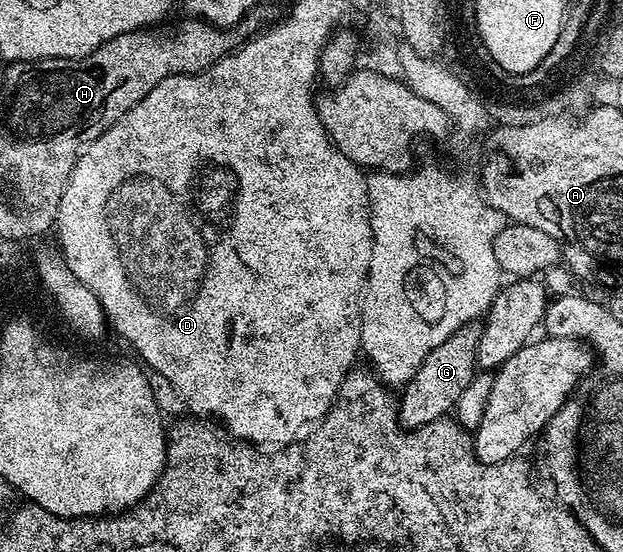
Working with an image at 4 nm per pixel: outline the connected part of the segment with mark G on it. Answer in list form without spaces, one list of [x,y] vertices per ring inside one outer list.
[[[475,324],[464,325],[422,359],[422,367],[414,371],[408,384],[403,386],[401,393],[404,394],[398,397],[398,416],[403,428],[409,430],[429,425],[447,418],[455,410],[462,391],[470,387],[470,379],[478,371],[476,344],[479,338],[480,330]]]

